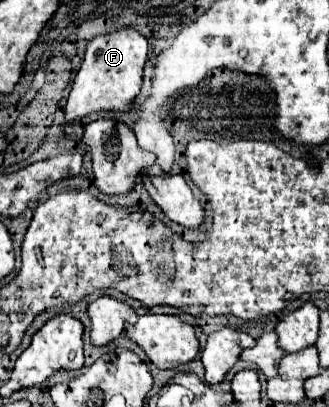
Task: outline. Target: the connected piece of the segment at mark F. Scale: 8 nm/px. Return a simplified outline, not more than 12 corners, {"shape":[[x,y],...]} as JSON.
{"shape":[[119,29],[89,41],[67,123],[127,113],[141,95],[147,39]]}

